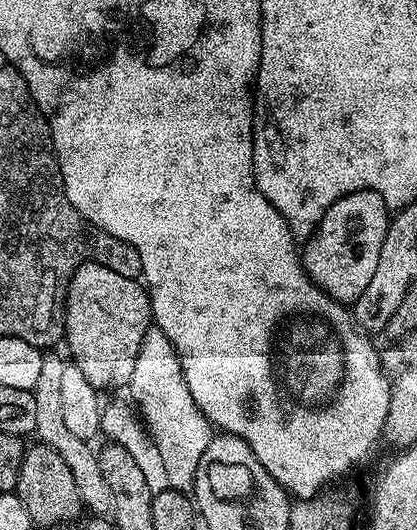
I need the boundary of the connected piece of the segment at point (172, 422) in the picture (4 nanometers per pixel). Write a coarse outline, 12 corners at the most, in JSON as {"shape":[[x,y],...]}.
{"shape":[[162,331],[129,391],[170,487],[189,492],[212,428]]}

